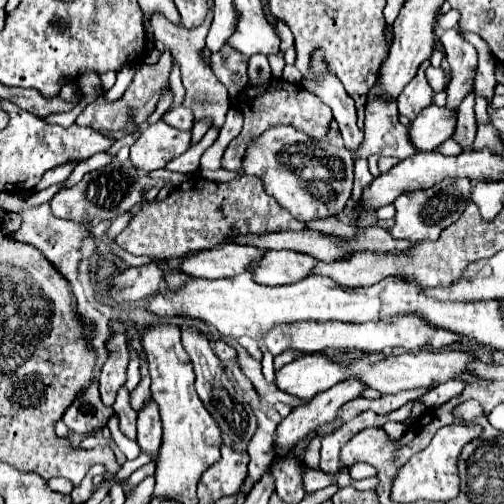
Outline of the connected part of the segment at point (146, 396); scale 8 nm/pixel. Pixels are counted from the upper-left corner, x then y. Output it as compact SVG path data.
M148 373L142 377L140 385L132 391L130 401L132 401L132 407L134 407L136 411L142 411L144 405L148 405L148 403L152 401L152 395L150 395L150 377L148 377Z

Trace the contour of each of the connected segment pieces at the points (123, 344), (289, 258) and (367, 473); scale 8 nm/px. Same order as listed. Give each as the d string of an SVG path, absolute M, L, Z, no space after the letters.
M116 333L112 341L108 341L108 349L112 349L112 357L104 363L104 369L100 373L100 395L104 405L112 407L116 401L118 389L126 383L126 367L130 361L128 353L128 339L124 333Z
M266 251L260 261L250 265L254 281L260 285L288 285L310 275L314 257L298 251Z
M356 463L356 465L352 465L350 469L348 469L348 473L350 473L350 477L352 479L366 479L366 477L374 477L376 475L376 469L372 467L372 465L368 465L368 463Z

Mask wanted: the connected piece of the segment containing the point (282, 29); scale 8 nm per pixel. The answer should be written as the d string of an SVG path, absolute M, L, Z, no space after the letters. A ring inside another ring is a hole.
M277 18L277 25L278 35L281 39L280 51L285 53L290 47L294 46L294 37L290 28L282 19Z

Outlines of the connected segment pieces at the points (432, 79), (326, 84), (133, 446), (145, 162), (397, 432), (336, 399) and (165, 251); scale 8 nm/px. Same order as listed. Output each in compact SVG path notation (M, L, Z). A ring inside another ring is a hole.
M428 67L426 69L426 79L428 79L428 83L430 83L430 87L434 89L434 91L444 91L446 89L446 83L448 83L448 79L446 79L446 75L444 75L444 69L436 69L436 67Z
M320 53L312 57L312 67L314 67L314 77L304 79L302 85L306 87L306 91L318 95L332 109L346 147L356 149L362 141L362 131L356 125L354 101L348 97L348 93L344 93L340 81L336 81L336 77L332 77L332 73L324 69L324 63L320 61Z
M116 415L108 421L108 429L110 429L110 433L112 433L112 439L116 441L116 445L122 449L122 453L124 453L128 459L136 459L136 457L140 455L140 447L138 447L138 443L136 443L136 441L130 441L128 437L124 437L124 435L120 433Z
M160 119L146 127L138 141L130 147L130 162L136 169L146 172L164 168L172 159L190 149L190 139L190 131L174 129Z
M387 422L383 426L388 436L393 440L398 440L404 433L406 433L407 425L399 422Z
M344 381L344 385L334 385L332 389L316 395L312 401L296 407L276 429L276 459L284 459L286 453L316 427L332 421L336 411L362 395L366 385L356 385L356 381Z
M192 175L170 191L162 201L146 201L132 217L116 243L132 255L152 255L156 259L176 259L196 249L212 249L218 241L236 235L264 235L276 231L302 231L306 223L296 221L264 189L258 177L242 175L228 183L214 183Z

